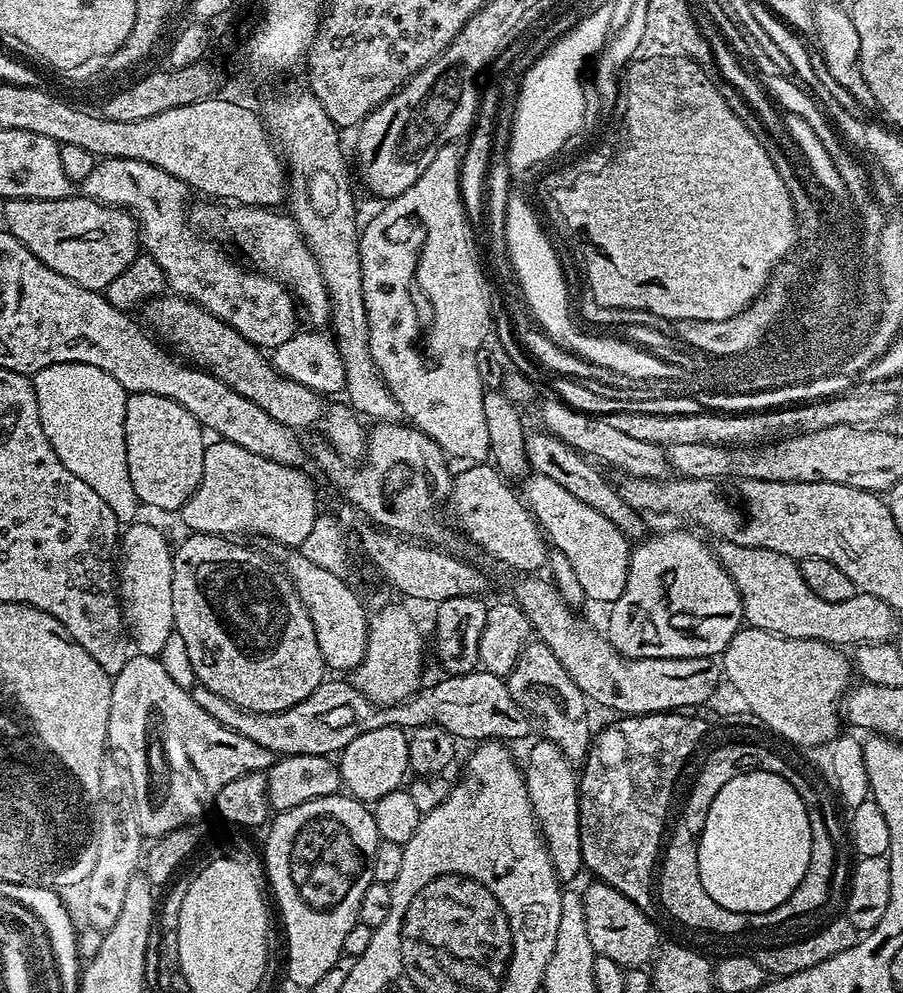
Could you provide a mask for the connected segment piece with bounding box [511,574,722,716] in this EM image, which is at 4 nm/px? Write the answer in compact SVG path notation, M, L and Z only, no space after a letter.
M524 574L512 588L511 599L526 614L533 633L543 644L554 650L554 658L566 666L566 674L574 678L578 690L587 696L593 705L601 704L604 708L613 708L616 714L644 716L647 712L675 712L677 710L692 710L695 704L707 705L708 699L722 681L722 668L715 659L703 656L694 658L690 654L674 654L670 658L642 658L629 660L621 656L610 643L607 635L596 628L591 628L580 616L575 616L573 609L565 603L560 591L551 579L540 574Z

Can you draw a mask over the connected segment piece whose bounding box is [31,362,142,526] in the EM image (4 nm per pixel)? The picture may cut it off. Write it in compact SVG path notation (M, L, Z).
M78 362L46 366L31 377L31 382L42 430L46 438L50 438L50 446L54 446L54 454L62 458L62 466L66 466L70 474L78 474L78 478L114 510L117 525L133 523L142 505L134 494L130 470L126 466L124 419L129 393L118 386L106 370Z

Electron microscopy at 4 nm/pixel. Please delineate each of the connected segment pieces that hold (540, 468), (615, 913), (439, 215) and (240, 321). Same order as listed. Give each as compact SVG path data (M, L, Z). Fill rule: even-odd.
M537 430L536 433L528 436L526 454L528 455L528 467L533 473L546 478L554 478L554 482L558 482L558 486L563 486L569 494L574 494L574 498L586 502L586 506L594 506L594 510L598 510L598 514L610 518L610 522L614 522L614 526L618 526L618 530L622 530L624 536L640 538L645 535L645 517L641 513L635 512L630 506L626 506L626 502L622 502L613 481L608 481L599 472L601 469L589 457L581 456L570 446L566 446L566 442L562 442L558 437L543 430Z
M592 882L588 889L583 889L582 895L586 910L586 934L590 934L590 946L594 946L597 956L611 958L625 970L651 965L662 944L660 932L656 929L655 922L651 920L653 917L638 906L634 906L634 902L630 902L630 898L626 898L626 894L618 894L618 890L614 890L614 886L609 884Z
M453 142L442 146L442 150L438 150L438 154L434 154L434 159L430 162L430 166L426 166L426 170L422 170L422 178L418 178L418 182L414 182L414 186L410 186L410 190L403 192L401 196L393 196L387 201L388 204L368 225L366 223L363 225L362 231L359 233L360 239L360 262L361 262L361 278L362 278L362 294L364 295L365 302L365 312L368 315L369 322L369 348L370 354L373 355L373 360L377 364L378 370L381 372L382 378L385 380L386 386L390 390L390 394L394 396L397 403L404 411L405 417L415 427L423 430L427 436L430 437L434 442L438 442L438 446L443 452L445 452L449 457L455 458L457 456L460 460L468 460L464 462L484 462L489 459L490 453L488 447L490 446L490 434L486 431L486 414L482 411L482 398L486 391L482 378L478 378L478 350L485 347L486 341L484 340L488 336L488 331L492 328L492 300L488 297L488 282L490 286L490 280L487 276L484 277L484 268L480 265L480 252L476 249L476 236L472 233L472 228L474 228L473 221L468 219L468 212L464 208L464 199L460 193L460 167L462 166L462 158L464 153L462 151L461 145L459 143Z
M104 158L85 180L79 181L78 188L91 200L115 204L136 217L142 229L143 251L162 266L168 288L175 295L193 300L219 320L225 320L261 350L282 346L296 335L298 304L284 285L256 270L244 273L218 245L196 236L194 229L184 225L184 203L190 197L186 182L158 170L158 166L150 166L150 162Z

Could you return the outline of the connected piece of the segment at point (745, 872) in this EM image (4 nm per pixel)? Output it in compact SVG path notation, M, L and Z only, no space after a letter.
M759 770L743 772L734 778L730 778L730 782L726 782L726 786L722 786L722 790L718 790L718 798L714 798L714 802L710 802L710 814L706 814L706 826L698 837L700 841L698 846L698 874L702 874L702 884L710 897L714 898L715 902L725 907L726 910L746 912L774 910L776 906L786 902L786 898L793 894L795 887L801 882L802 876L806 872L806 866L809 865L811 830L806 806L803 805L802 798L799 797L800 788L794 785L795 783L792 780L778 778L778 774L770 774Z

